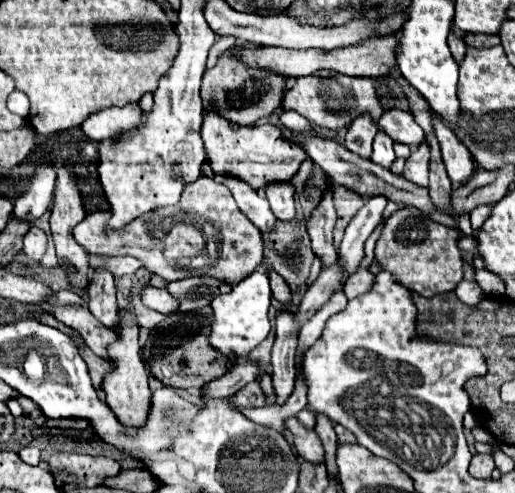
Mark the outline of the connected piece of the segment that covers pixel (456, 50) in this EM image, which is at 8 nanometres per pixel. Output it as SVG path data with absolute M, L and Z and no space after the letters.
M450 32L450 34L448 34L448 46L450 46L452 56L456 56L454 60L456 60L456 62L462 62L464 52L466 52L466 44L464 44L464 40L460 38L460 32L458 32L458 36L456 36L454 32Z

